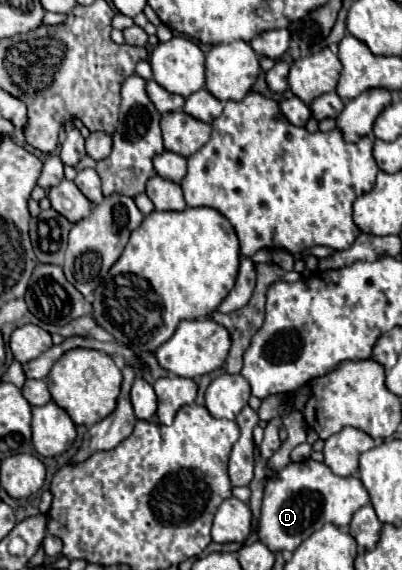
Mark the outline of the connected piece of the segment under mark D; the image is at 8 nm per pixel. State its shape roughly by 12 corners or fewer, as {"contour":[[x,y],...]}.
{"contour":[[311,458],[265,486],[259,540],[293,552],[369,504],[357,476]]}

